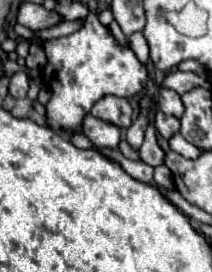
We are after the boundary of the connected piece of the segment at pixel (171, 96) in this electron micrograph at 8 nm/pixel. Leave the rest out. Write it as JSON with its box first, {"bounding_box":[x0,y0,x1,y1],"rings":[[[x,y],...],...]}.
{"bounding_box":[156,88,184,118],"rings":[[[162,88],[156,96],[156,102],[158,102],[158,108],[164,112],[164,114],[170,114],[170,116],[176,116],[180,118],[182,112],[184,112],[184,104],[180,100],[180,96],[174,92],[174,90],[168,90],[168,88]]]}

